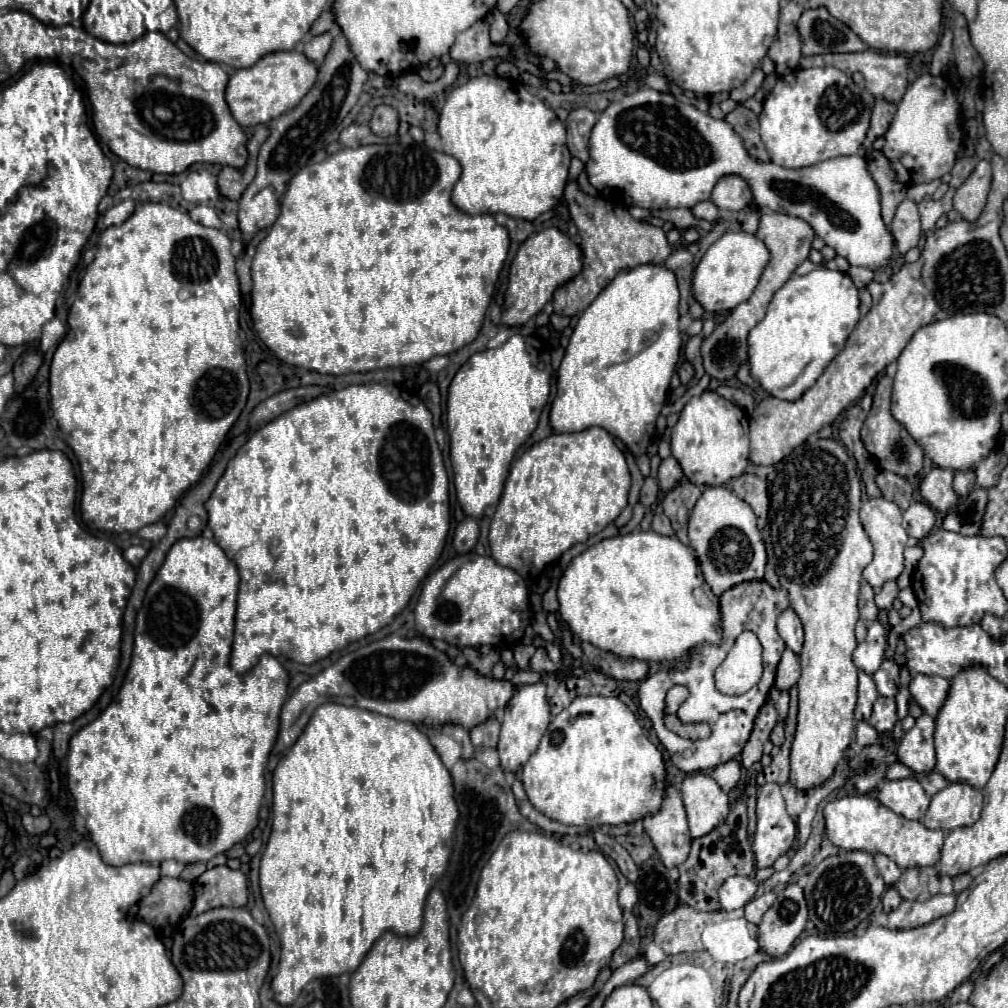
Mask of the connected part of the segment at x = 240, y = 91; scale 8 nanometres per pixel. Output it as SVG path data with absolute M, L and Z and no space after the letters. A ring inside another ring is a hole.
M275 52L261 58L255 66L237 70L229 78L227 86L227 104L241 126L257 126L267 124L269 120L281 116L283 112L295 108L301 98L311 90L315 84L319 68L311 62L303 52Z

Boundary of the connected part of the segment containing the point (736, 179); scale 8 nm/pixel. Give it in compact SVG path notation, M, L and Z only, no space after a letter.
M729 174L729 176L723 176L715 184L711 200L715 202L715 206L719 210L739 212L753 202L753 194L751 194L751 188L745 178L737 176L737 174Z

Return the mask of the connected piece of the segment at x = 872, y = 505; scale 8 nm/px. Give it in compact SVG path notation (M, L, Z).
M883 496L871 498L861 506L861 524L863 524L865 532L869 534L873 548L875 548L871 564L863 570L863 578L873 588L877 588L889 580L895 580L903 572L903 550L907 544L907 532L901 526L901 510L897 508L897 504L885 500Z

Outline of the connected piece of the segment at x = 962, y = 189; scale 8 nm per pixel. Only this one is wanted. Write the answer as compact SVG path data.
M979 160L973 174L957 188L953 198L953 208L967 222L975 222L983 208L991 186L991 166L987 160Z

